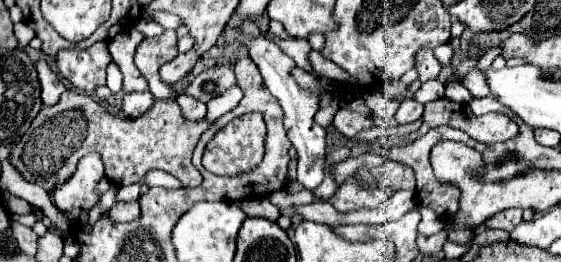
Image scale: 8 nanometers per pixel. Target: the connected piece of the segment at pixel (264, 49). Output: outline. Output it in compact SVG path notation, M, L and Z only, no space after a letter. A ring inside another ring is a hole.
M237 30L237 32L239 32L239 42L247 46L249 56L257 64L257 68L265 80L265 86L279 100L279 104L285 112L285 130L287 130L287 136L293 142L297 154L299 154L297 182L305 190L313 192L319 186L319 182L323 182L323 162L325 162L325 128L321 128L313 122L313 116L319 110L319 94L313 90L305 90L295 82L295 78L291 76L291 70L297 68L297 64L275 42L263 38L263 36L251 38L243 30Z

